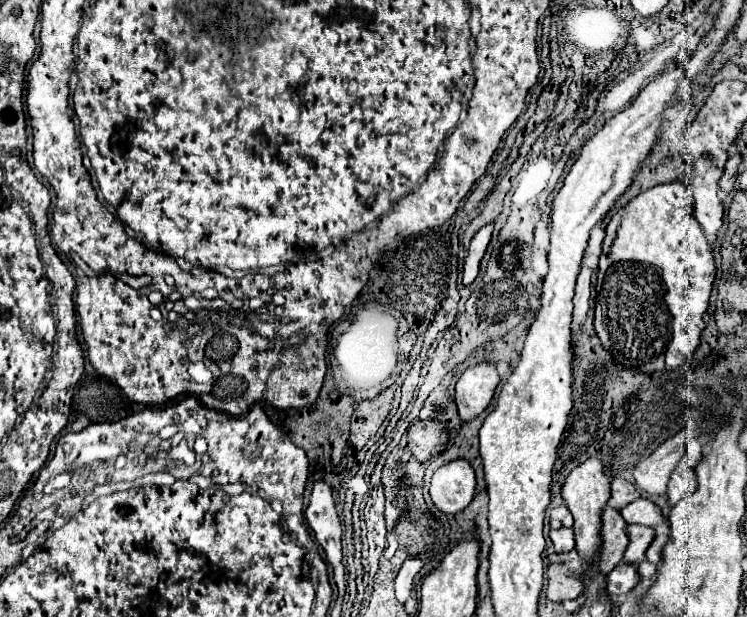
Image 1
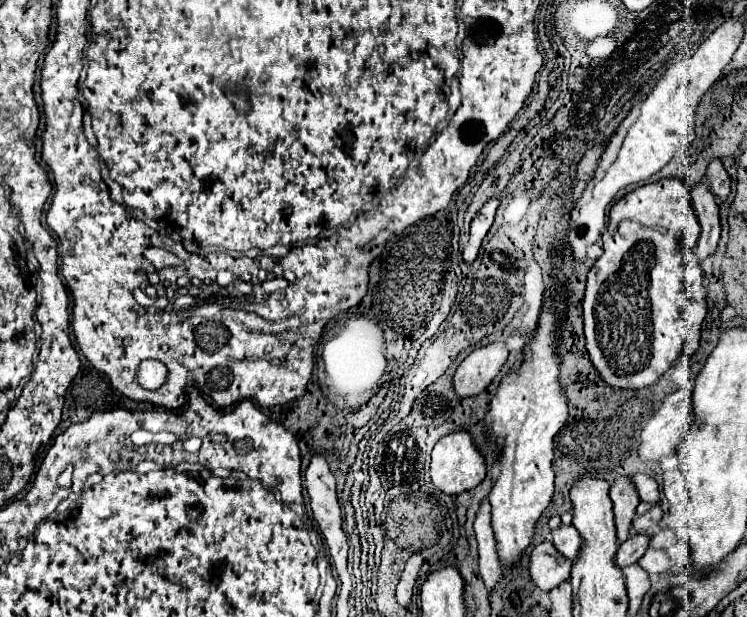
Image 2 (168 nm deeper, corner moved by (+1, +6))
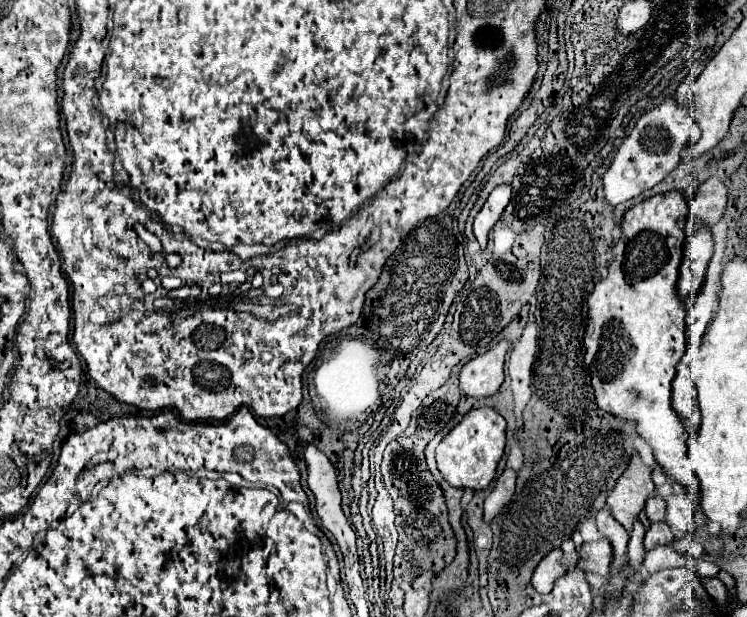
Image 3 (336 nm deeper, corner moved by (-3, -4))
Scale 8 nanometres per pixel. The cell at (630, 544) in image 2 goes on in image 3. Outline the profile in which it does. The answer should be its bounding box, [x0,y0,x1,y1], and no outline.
[644,522,674,550]

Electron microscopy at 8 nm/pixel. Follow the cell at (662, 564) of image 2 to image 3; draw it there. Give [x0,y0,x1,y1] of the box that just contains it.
[644,546,688,574]

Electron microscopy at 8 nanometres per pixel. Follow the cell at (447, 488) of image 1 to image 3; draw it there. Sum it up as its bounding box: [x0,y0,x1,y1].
[436,408,506,490]

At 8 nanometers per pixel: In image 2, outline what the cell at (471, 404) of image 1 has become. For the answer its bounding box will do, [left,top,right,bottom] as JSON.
[454,342,508,396]

